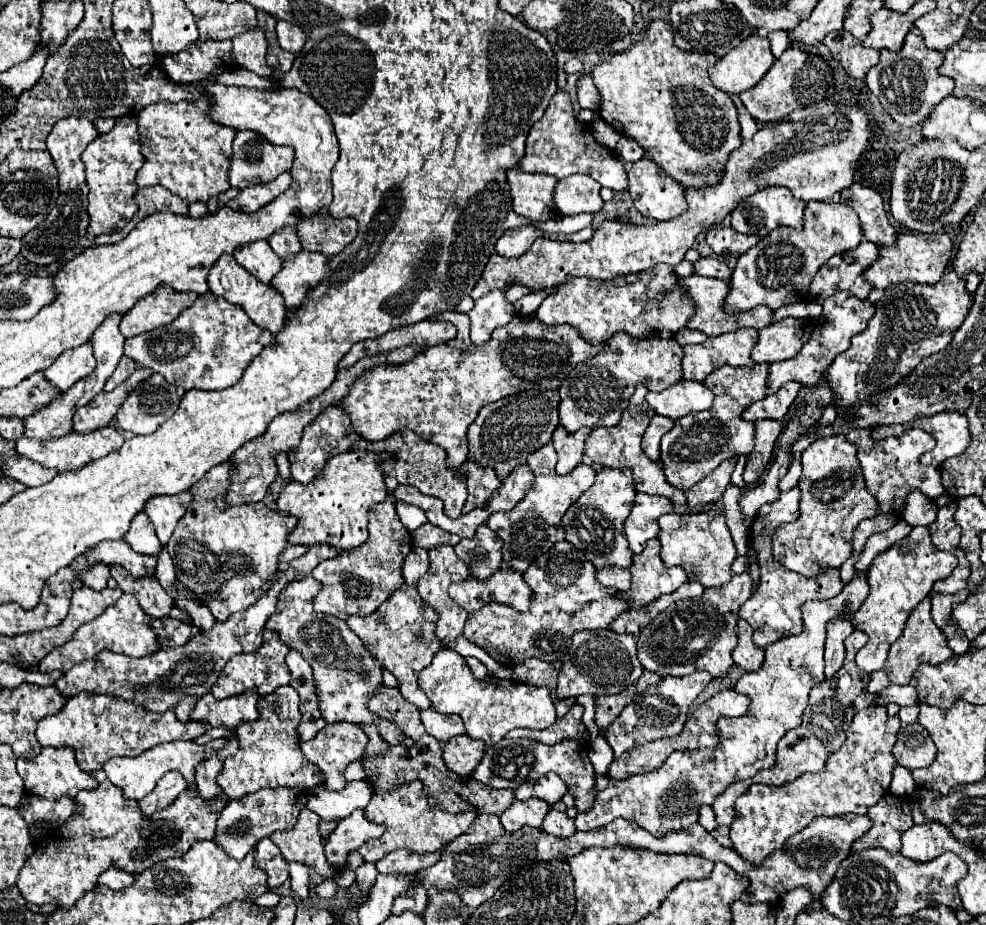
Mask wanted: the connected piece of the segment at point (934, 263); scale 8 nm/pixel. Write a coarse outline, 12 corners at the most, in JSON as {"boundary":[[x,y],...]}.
{"boundary":[[904,233],[864,271],[876,289],[936,283],[952,241]]}

